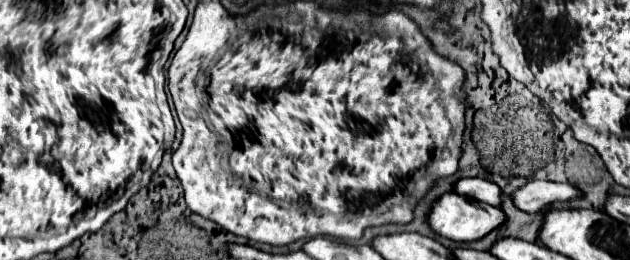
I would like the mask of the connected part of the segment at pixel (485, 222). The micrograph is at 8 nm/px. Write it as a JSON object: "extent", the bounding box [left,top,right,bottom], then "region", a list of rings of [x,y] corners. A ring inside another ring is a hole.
{"extent":[430,192,506,242],"region":[[[456,192],[444,194],[432,208],[430,212],[430,226],[434,232],[438,232],[440,236],[446,236],[454,242],[474,242],[484,238],[486,234],[490,234],[492,230],[500,228],[506,222],[506,214],[502,214],[500,208],[460,196]]]}

